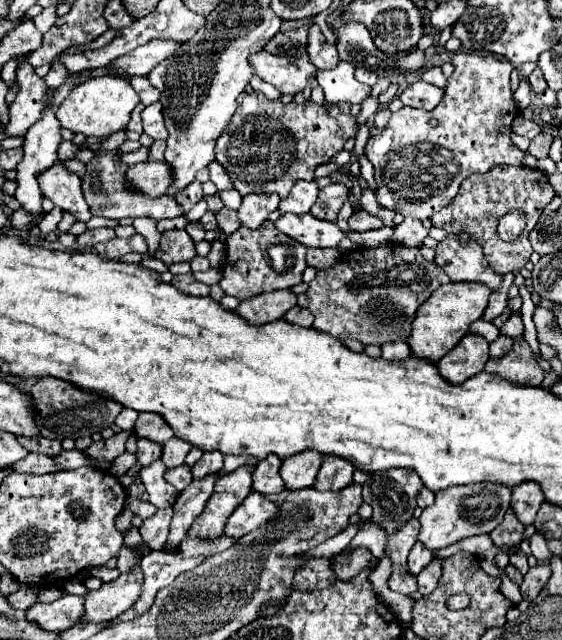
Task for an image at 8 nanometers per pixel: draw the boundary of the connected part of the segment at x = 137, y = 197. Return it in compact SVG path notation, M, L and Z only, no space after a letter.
M102 150L96 152L96 156L86 164L86 174L82 178L82 190L86 196L86 202L90 206L90 212L94 216L104 216L104 218L152 218L152 220L162 220L162 218L176 218L182 216L182 210L174 196L162 194L162 196L146 196L138 190L134 190L126 178L128 164L122 160L120 150Z

